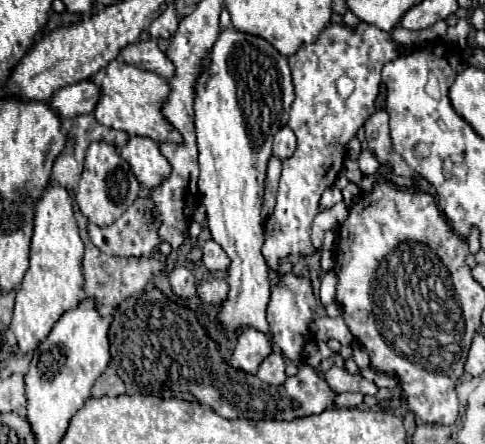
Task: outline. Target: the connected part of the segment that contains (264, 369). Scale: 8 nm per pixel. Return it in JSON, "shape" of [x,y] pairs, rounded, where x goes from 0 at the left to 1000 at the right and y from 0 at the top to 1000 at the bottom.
{"shape":[[[559,793],[534,824],[534,838],[530,847],[559,865],[559,869],[579,869],[588,860],[588,811],[584,811],[584,797],[579,793]]]}

